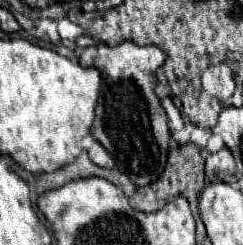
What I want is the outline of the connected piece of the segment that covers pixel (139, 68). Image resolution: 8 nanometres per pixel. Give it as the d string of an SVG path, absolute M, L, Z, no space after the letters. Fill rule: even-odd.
M124 41L116 47L98 43L94 47L86 47L80 55L80 65L100 69L104 83L90 135L112 155L116 167L138 187L144 187L160 177L164 171L160 165L160 147L168 147L170 143L166 111L154 93L156 71L164 65L164 61L166 53L160 47L140 47L132 41ZM130 151L136 165L130 165Z

